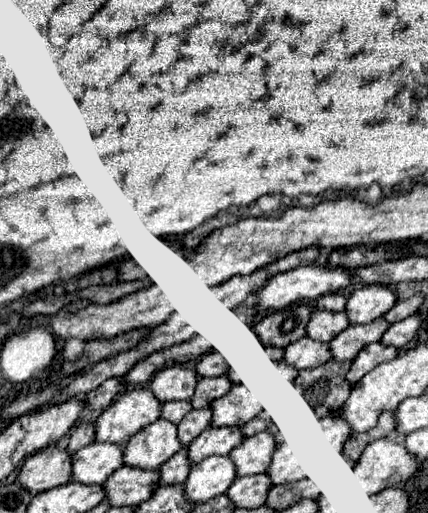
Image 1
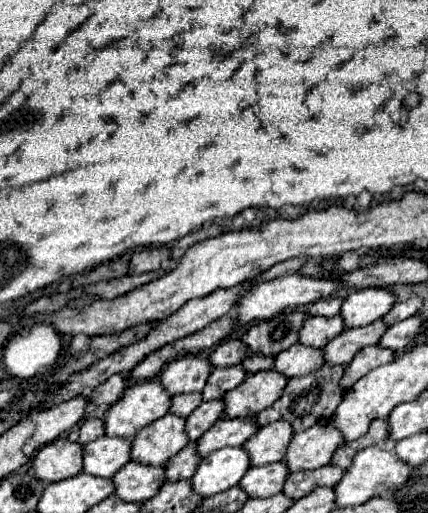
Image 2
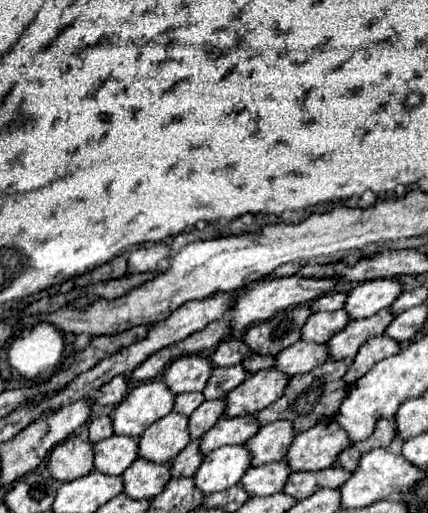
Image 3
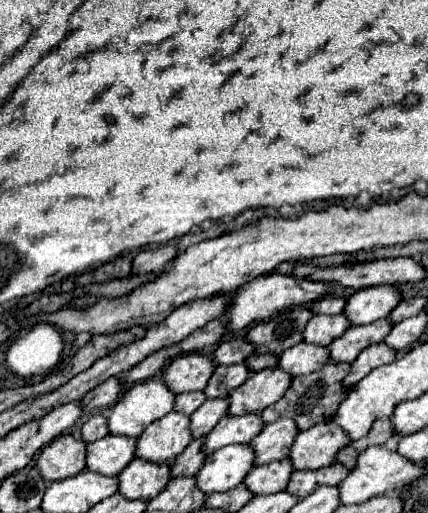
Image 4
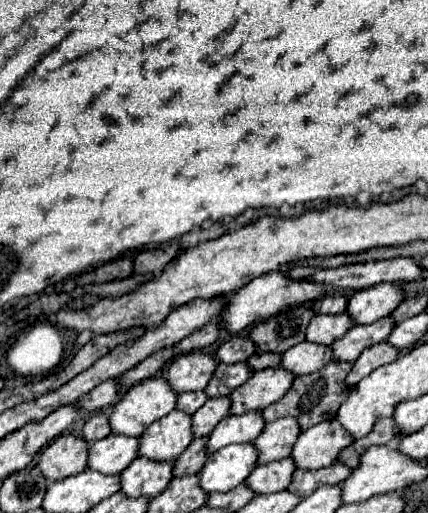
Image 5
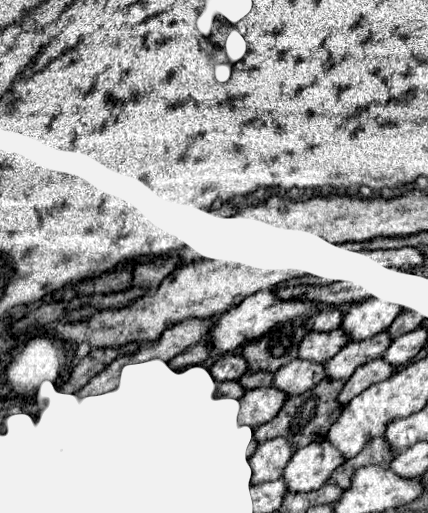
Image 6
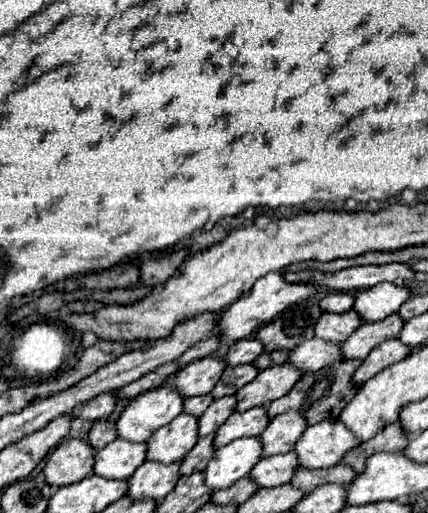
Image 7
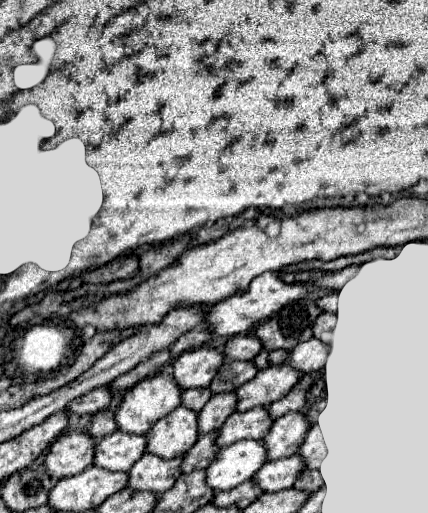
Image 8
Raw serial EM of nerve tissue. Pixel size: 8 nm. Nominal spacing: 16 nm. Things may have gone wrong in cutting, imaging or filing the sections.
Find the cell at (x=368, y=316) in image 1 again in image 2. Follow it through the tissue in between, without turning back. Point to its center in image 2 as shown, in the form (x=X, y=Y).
(x=370, y=305)

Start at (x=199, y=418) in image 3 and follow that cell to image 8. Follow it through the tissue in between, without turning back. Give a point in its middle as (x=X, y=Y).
(x=217, y=410)

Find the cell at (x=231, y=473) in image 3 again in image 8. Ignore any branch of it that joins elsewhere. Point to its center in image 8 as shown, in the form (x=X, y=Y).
(x=235, y=464)

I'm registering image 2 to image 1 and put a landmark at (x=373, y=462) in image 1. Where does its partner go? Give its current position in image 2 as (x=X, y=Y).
(x=361, y=471)

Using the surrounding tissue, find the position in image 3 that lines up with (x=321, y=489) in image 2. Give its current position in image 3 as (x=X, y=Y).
(x=323, y=491)

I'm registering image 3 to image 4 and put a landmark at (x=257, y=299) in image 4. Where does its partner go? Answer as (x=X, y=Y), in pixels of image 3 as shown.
(x=256, y=301)

